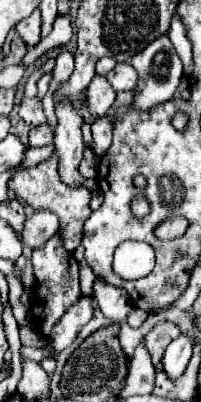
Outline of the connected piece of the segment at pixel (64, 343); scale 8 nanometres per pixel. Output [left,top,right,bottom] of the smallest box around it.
[49,295,93,351]

